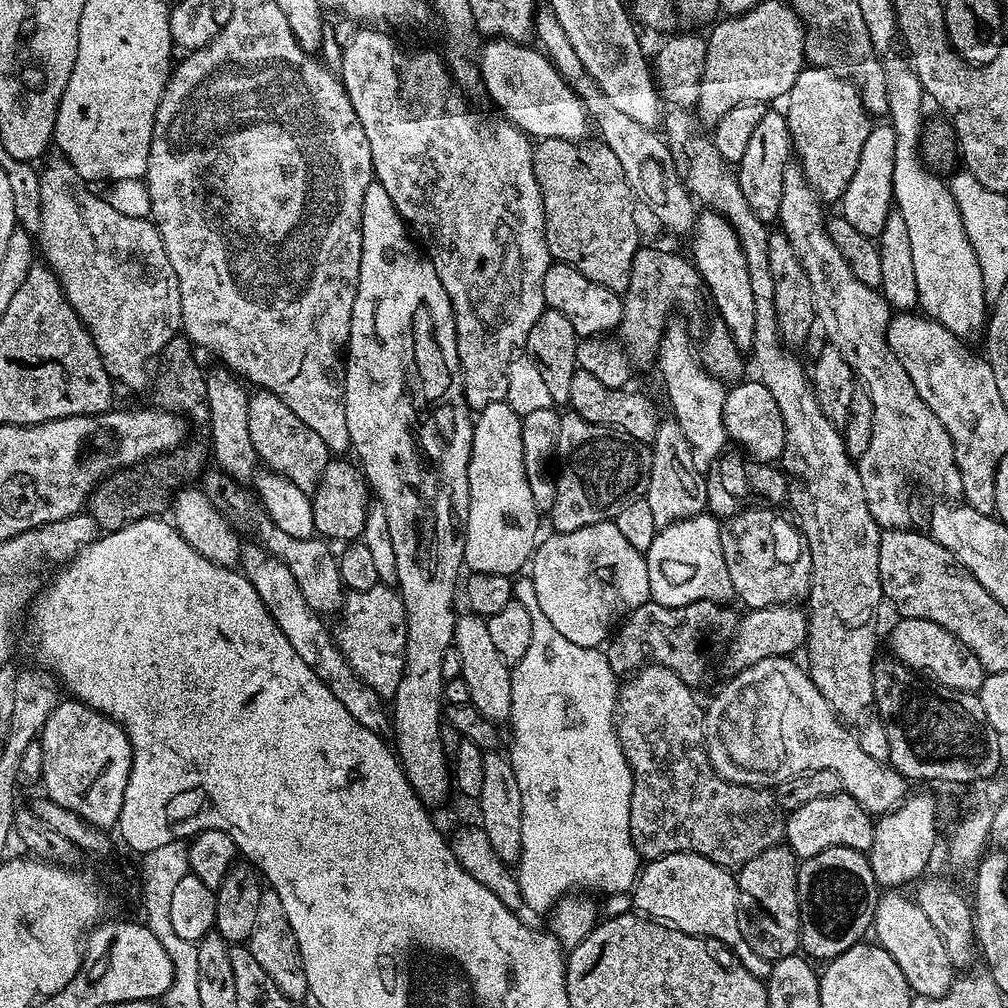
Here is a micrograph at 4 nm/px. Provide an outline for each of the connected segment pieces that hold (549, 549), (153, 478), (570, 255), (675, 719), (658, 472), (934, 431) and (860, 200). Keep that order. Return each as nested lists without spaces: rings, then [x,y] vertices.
[[[597,522],[573,532],[551,535],[539,541],[530,560],[530,579],[534,582],[534,594],[538,594],[538,606],[542,606],[542,614],[554,622],[562,638],[570,638],[570,642],[583,648],[600,648],[609,639],[617,622],[623,621],[636,607],[650,600],[645,553],[634,550],[634,546],[622,538],[615,522]]]
[[[185,443],[170,452],[162,452],[131,468],[117,470],[111,476],[100,481],[88,497],[87,515],[92,516],[97,529],[104,532],[117,532],[136,520],[155,517],[165,511],[170,497],[181,488],[199,481],[204,472],[210,452],[200,444]]]
[[[562,138],[541,139],[532,153],[534,174],[544,203],[544,237],[548,243],[548,255],[553,261],[571,264],[595,284],[623,294],[628,291],[632,263],[642,247],[640,228],[636,225],[638,205],[622,174],[622,166],[618,166],[618,158],[614,158],[614,150],[602,142],[588,143]]]
[[[649,663],[647,666],[641,667],[635,675],[624,680],[622,687],[619,689],[616,733],[620,739],[624,756],[628,760],[628,765],[632,771],[632,813],[630,814],[632,844],[636,847],[636,855],[645,861],[656,860],[659,856],[674,854],[675,852],[693,852],[699,856],[710,858],[715,864],[721,864],[723,868],[739,870],[746,862],[750,862],[750,858],[762,854],[762,850],[772,848],[775,844],[781,843],[785,839],[786,813],[781,808],[780,803],[776,801],[775,791],[767,788],[754,788],[750,784],[735,784],[729,780],[722,779],[714,770],[714,766],[708,757],[708,748],[704,744],[705,709],[702,707],[702,704],[699,704],[692,697],[692,692],[693,689],[685,684],[682,678],[679,677],[679,674],[656,663]]]
[[[661,419],[656,438],[650,444],[650,467],[646,472],[646,484],[648,480],[646,498],[650,502],[657,530],[677,524],[679,520],[699,516],[707,509],[704,478],[705,473],[694,466],[694,454],[675,419]]]
[[[788,163],[782,174],[782,186],[784,189],[782,190],[782,206],[778,224],[786,234],[790,246],[794,246],[794,254],[798,254],[812,283],[819,327],[824,327],[824,332],[828,335],[827,343],[842,350],[842,358],[846,358],[846,362],[850,362],[857,381],[870,394],[870,402],[874,406],[870,446],[866,446],[866,454],[862,454],[858,458],[862,490],[866,490],[866,506],[870,506],[870,514],[876,519],[881,529],[907,529],[909,527],[908,500],[904,497],[904,491],[908,488],[908,480],[921,484],[926,491],[933,492],[936,498],[963,497],[962,474],[956,465],[956,448],[951,444],[946,426],[935,417],[934,412],[918,396],[914,382],[910,380],[906,370],[896,360],[894,350],[888,344],[887,332],[888,325],[894,317],[893,309],[889,307],[877,289],[863,285],[855,278],[846,259],[834,246],[834,242],[830,240],[825,224],[825,205],[808,184],[808,179],[804,176],[804,171],[800,168],[799,163]]]
[[[877,123],[870,130],[870,138],[866,138],[866,146],[862,146],[862,158],[858,158],[858,170],[854,170],[854,178],[850,178],[850,186],[846,186],[846,194],[842,201],[842,215],[859,233],[871,238],[880,237],[886,220],[894,211],[892,198],[892,175],[894,174],[894,146],[896,135],[891,123]]]

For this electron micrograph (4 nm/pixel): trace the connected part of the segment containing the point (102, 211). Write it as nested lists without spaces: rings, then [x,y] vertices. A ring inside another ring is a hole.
[[[55,159],[40,172],[38,248],[44,251],[43,263],[58,277],[72,308],[92,333],[92,340],[104,358],[109,376],[140,392],[150,384],[147,364],[152,359],[153,363],[163,353],[165,346],[182,328],[182,294],[178,290],[178,274],[174,274],[174,266],[170,266],[160,231],[151,219],[114,210],[114,206],[110,206],[104,198],[91,200],[84,196],[79,200],[72,185],[72,165],[67,159]]]

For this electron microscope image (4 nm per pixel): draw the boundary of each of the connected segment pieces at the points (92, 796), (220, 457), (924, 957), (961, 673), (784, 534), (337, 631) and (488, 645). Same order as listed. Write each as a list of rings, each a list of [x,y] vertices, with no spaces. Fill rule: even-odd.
[[[64,698],[56,703],[46,718],[38,735],[42,746],[42,792],[49,800],[58,802],[66,810],[77,812],[86,822],[105,830],[119,825],[120,811],[124,805],[126,786],[132,769],[132,747],[124,729],[100,712],[95,712],[89,704],[80,700]]]
[[[219,366],[206,376],[206,394],[208,395],[208,422],[212,428],[212,444],[210,452],[218,468],[237,482],[251,481],[258,472],[258,457],[254,450],[254,442],[250,442],[250,426],[248,425],[248,398],[244,392],[245,385],[227,367]]]
[[[896,890],[885,891],[876,903],[875,943],[886,949],[894,962],[898,962],[898,970],[906,974],[906,982],[916,996],[945,996],[952,989],[954,979],[954,969],[946,954],[946,946],[938,930],[931,925],[930,918],[922,914],[915,899],[908,897],[907,900],[900,895],[904,894]]]
[[[904,618],[899,622],[901,624],[896,624],[892,628],[891,655],[895,659],[901,660],[913,673],[931,678],[937,685],[959,692],[979,693],[986,675],[984,667],[980,659],[961,640],[954,638],[954,634],[929,620]]]
[[[752,506],[721,523],[718,543],[722,546],[722,558],[726,558],[726,570],[730,570],[735,599],[740,599],[745,609],[773,608],[775,604],[791,605],[803,601],[811,590],[812,559],[808,545],[804,542],[803,532],[789,520],[775,507]]]
[[[375,584],[365,592],[348,592],[338,612],[340,625],[334,628],[334,643],[354,674],[381,698],[390,698],[398,690],[404,673],[406,654],[406,610],[395,587]]]
[[[475,614],[461,615],[456,621],[454,647],[462,654],[461,677],[469,687],[471,704],[484,715],[484,719],[493,722],[507,721],[510,717],[510,686],[512,685],[512,668],[504,661],[502,654],[494,647],[490,638],[487,619]]]

